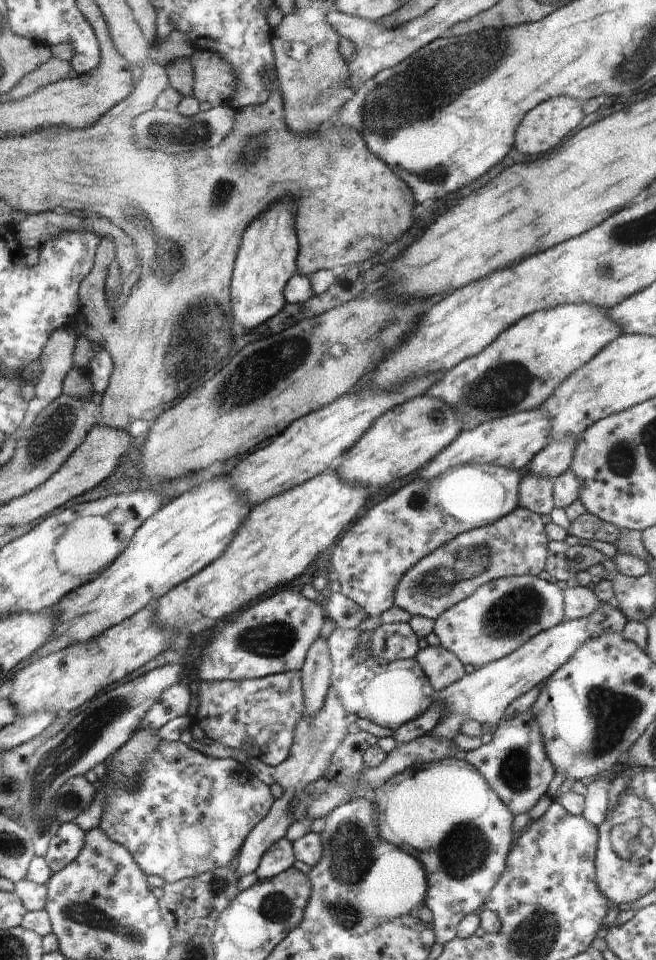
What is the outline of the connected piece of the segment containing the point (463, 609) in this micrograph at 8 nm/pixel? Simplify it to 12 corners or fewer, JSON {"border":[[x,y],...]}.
{"border":[[502,577],[433,630],[463,665],[507,657],[562,623],[563,590]]}

